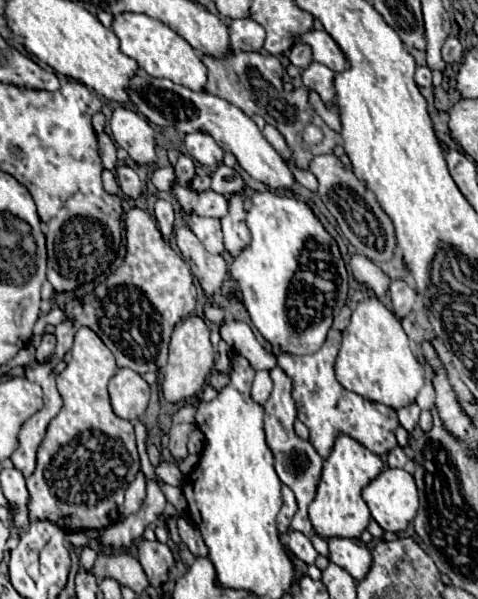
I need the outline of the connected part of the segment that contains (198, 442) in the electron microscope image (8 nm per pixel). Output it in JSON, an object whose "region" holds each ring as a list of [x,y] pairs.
{"region":[[[196,427],[190,433],[190,439],[188,439],[188,451],[190,453],[198,453],[202,447],[204,447],[204,437],[202,437],[202,431]]]}

